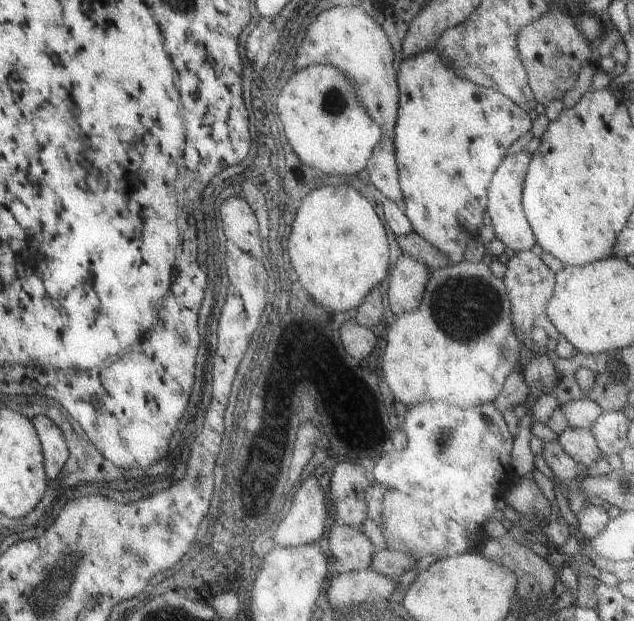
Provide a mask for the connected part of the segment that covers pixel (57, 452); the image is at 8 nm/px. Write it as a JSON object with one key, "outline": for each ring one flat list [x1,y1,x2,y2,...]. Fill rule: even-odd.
{"outline":[[31,417,29,419,39,445,41,445,41,455,43,455,43,469,49,480,55,479,63,461,67,459,67,447,61,437,61,431,47,419,47,417]]}

